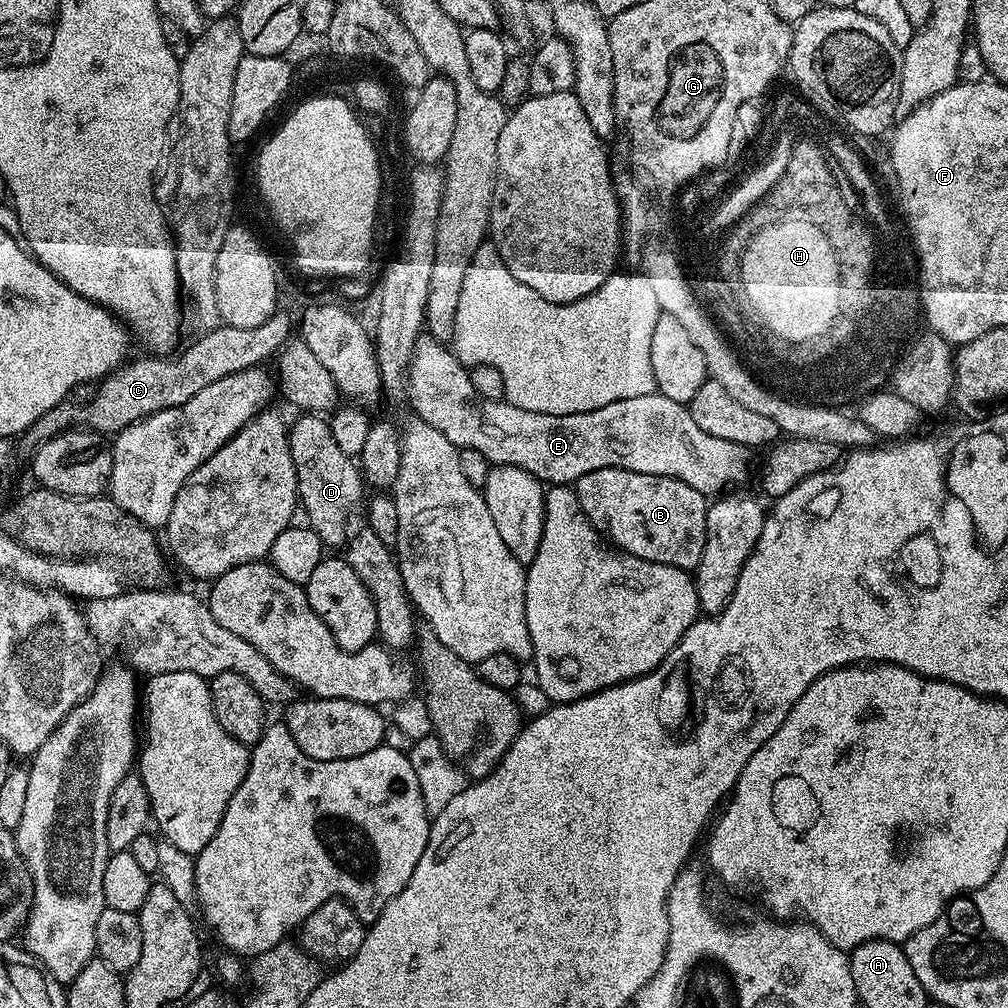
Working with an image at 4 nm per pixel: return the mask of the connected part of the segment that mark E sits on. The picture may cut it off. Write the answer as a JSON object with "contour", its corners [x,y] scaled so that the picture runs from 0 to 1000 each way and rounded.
{"contour":[[[418,331],[415,339],[411,343],[411,351],[409,358],[405,364],[405,388],[404,392],[409,393],[409,401],[413,404],[412,412],[416,416],[421,417],[427,423],[431,423],[433,427],[438,427],[438,431],[442,431],[442,435],[446,435],[446,438],[452,444],[465,444],[466,446],[474,446],[474,450],[478,450],[483,454],[485,461],[505,460],[506,462],[514,462],[518,466],[522,466],[526,470],[530,470],[541,481],[563,480],[570,481],[571,477],[577,475],[581,470],[585,470],[589,466],[597,466],[598,464],[616,464],[617,466],[629,466],[633,470],[653,470],[654,472],[664,472],[665,474],[673,474],[677,478],[681,478],[683,482],[688,482],[688,486],[692,486],[692,490],[696,490],[700,494],[710,494],[715,490],[721,489],[727,482],[734,482],[738,475],[742,472],[742,452],[743,445],[737,440],[729,440],[728,438],[720,438],[720,435],[708,435],[708,431],[700,431],[700,427],[692,427],[692,419],[688,419],[688,415],[683,409],[682,401],[674,401],[669,399],[669,395],[661,395],[657,390],[649,388],[645,391],[637,391],[629,395],[617,395],[613,399],[605,399],[605,403],[597,403],[593,407],[581,407],[577,411],[538,411],[537,409],[527,409],[526,407],[518,407],[504,400],[499,395],[487,397],[484,393],[479,393],[472,386],[472,381],[468,378],[465,366],[452,354],[451,349],[439,337],[432,337],[426,331]]]}

